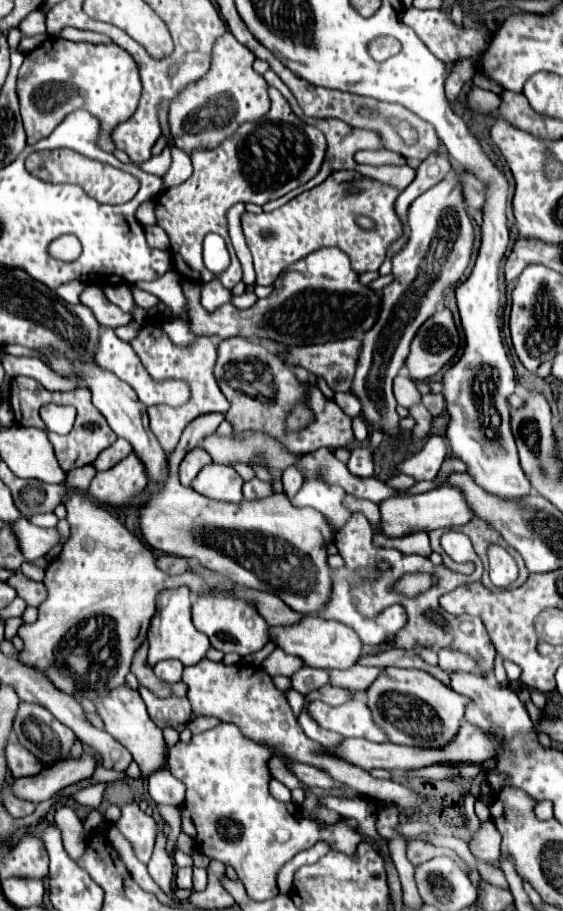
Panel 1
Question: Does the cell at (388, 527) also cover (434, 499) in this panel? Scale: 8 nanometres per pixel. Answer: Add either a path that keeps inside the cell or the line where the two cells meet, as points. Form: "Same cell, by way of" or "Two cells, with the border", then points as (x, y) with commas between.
Same cell, by way of (404, 520)

